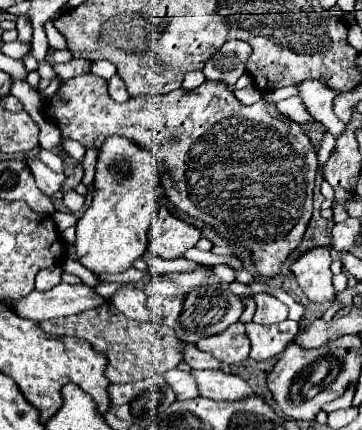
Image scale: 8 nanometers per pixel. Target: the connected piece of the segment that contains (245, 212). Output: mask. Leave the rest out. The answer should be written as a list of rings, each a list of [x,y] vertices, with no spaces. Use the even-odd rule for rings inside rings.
[[[79,75],[67,79],[59,87],[57,95],[43,103],[43,113],[55,127],[59,127],[65,139],[75,139],[87,149],[99,151],[111,135],[119,135],[151,151],[157,157],[157,171],[167,199],[185,215],[211,225],[219,237],[231,245],[247,249],[257,273],[263,279],[277,279],[291,251],[301,245],[313,211],[317,155],[305,129],[281,115],[273,103],[259,101],[243,107],[225,83],[211,81],[205,81],[193,91],[181,87],[167,95],[139,95],[125,103],[115,103],[111,95],[107,95],[105,79],[95,75]],[[241,179],[245,179],[245,185],[239,185]]]

